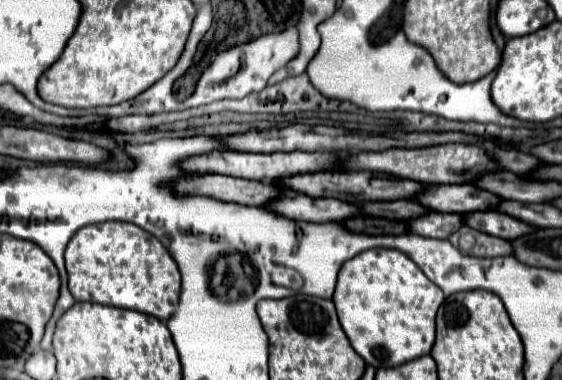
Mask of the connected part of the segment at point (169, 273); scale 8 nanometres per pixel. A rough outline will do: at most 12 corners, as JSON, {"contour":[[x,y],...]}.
{"contour":[[133,223],[83,227],[67,245],[77,301],[167,321],[181,275]]}

